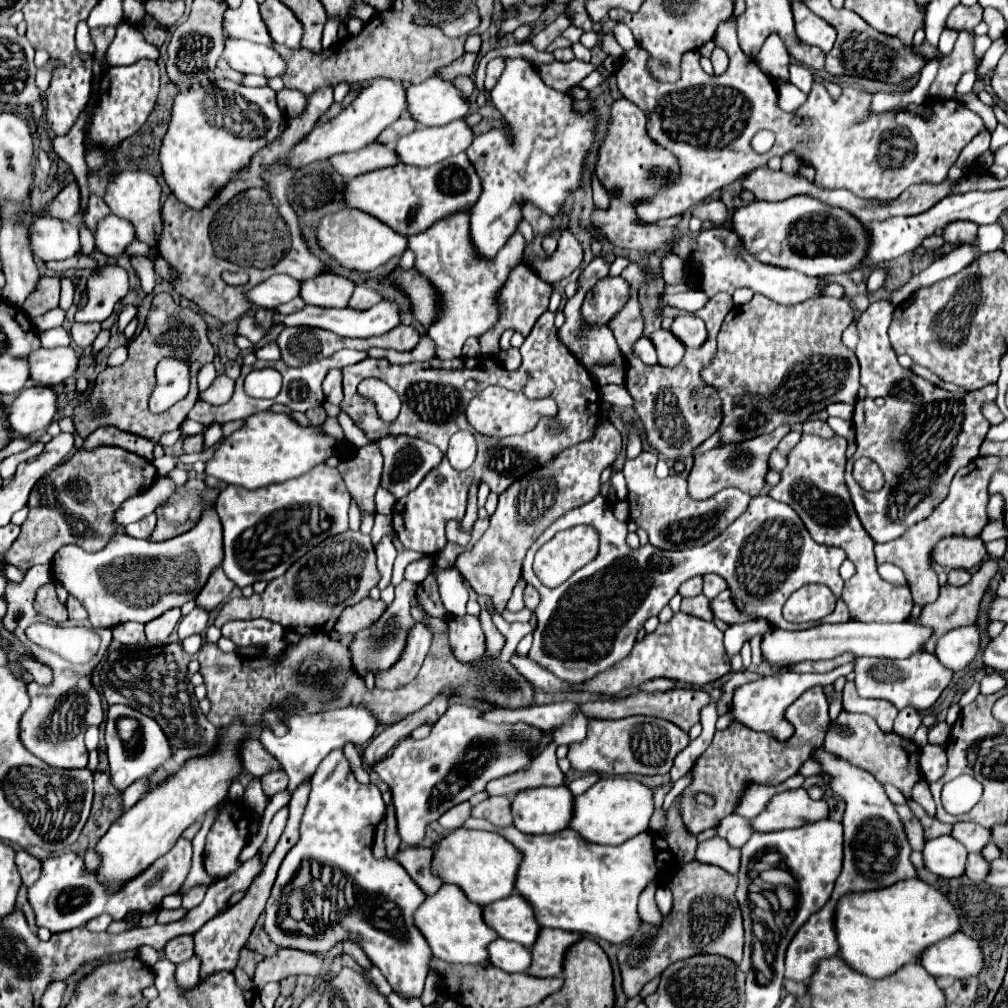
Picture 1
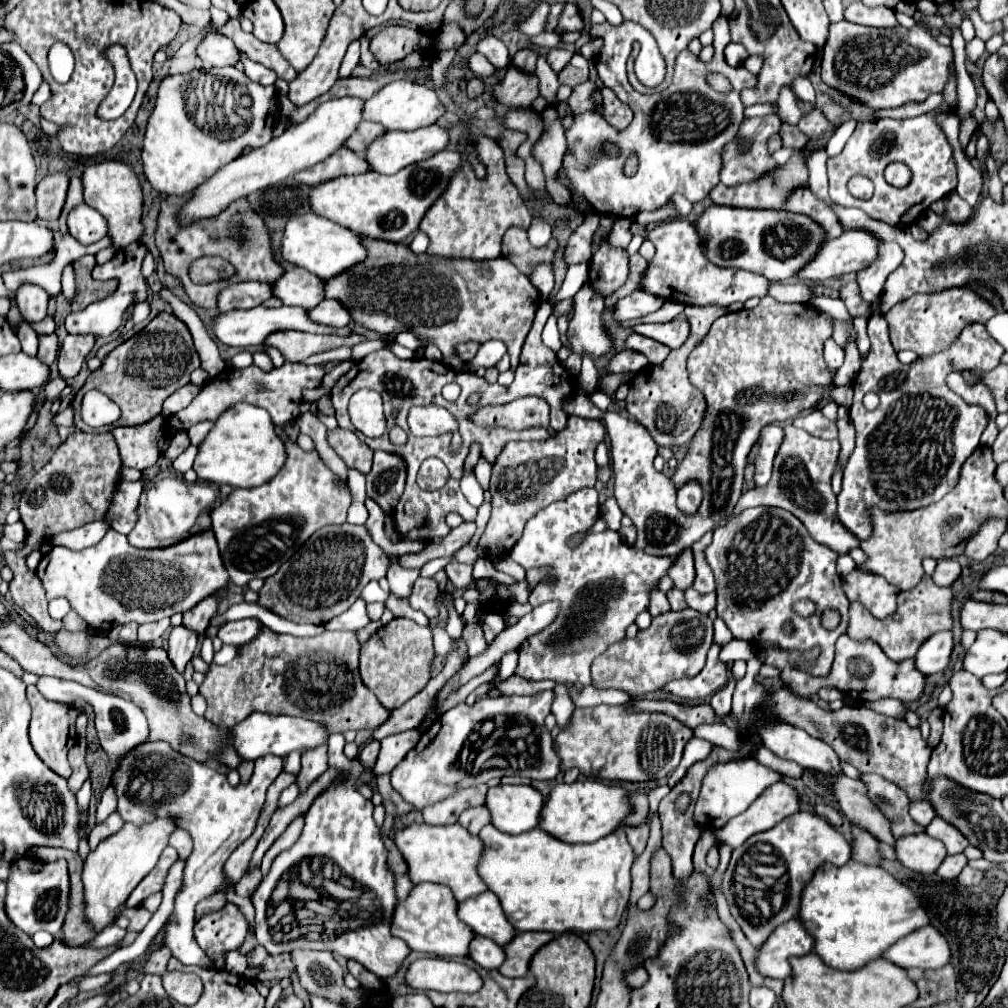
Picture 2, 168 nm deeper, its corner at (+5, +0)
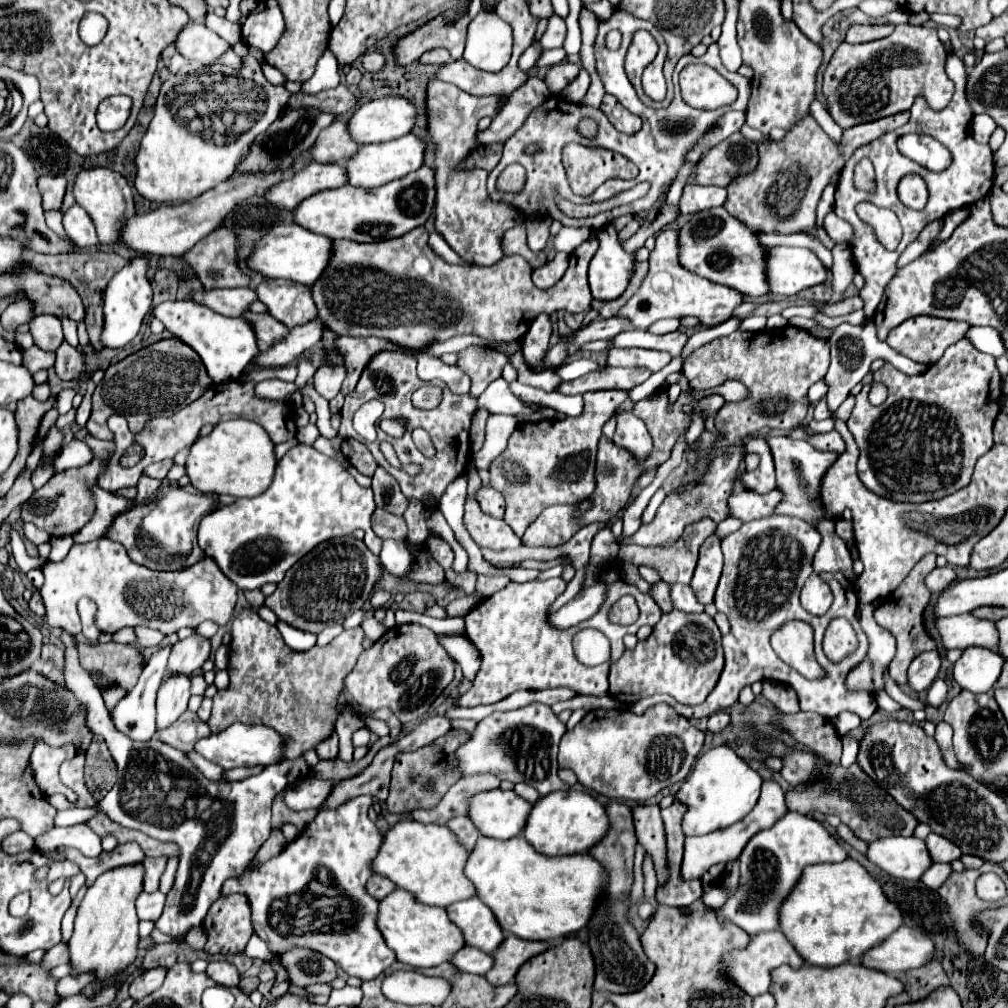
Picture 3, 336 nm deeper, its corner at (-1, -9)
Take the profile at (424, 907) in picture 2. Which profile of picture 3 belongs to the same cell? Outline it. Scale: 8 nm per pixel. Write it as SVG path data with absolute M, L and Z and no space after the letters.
M395 889L391 895L381 899L377 927L387 945L397 953L397 959L411 967L435 967L447 963L461 947L465 947L465 937L457 925L453 925L443 907L425 905L403 889Z

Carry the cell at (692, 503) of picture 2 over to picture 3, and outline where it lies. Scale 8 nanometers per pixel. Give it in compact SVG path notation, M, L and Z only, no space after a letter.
M705 517L705 519L699 519L697 523L691 523L689 527L685 527L681 539L669 547L643 547L638 545L621 546L619 556L625 562L633 563L637 566L646 565L653 567L653 569L657 569L659 575L661 575L661 579L663 579L665 583L669 583L669 585L673 585L673 583L689 585L689 583L691 583L691 577L693 577L693 571L695 571L695 565L697 565L699 547L701 547L701 543L703 543L709 535L715 533L715 527L717 527L717 525L715 525L709 517Z

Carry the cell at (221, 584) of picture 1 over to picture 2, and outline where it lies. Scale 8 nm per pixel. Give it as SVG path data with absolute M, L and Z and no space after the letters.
M205 598L199 606L191 608L187 614L183 614L183 626L197 636L203 636L211 616L217 614L217 598Z

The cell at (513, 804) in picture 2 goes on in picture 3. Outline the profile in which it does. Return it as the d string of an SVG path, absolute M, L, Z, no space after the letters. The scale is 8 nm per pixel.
M493 789L471 797L469 817L485 837L509 839L521 835L525 819L533 803L519 797L515 791Z

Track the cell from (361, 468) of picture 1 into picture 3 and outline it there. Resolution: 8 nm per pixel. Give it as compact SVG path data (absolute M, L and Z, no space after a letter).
M345 439L345 441L343 441L343 453L345 453L347 461L349 461L357 471L361 471L363 475L371 477L371 475L375 473L377 461L373 459L371 451L369 451L363 443L359 443L357 439Z

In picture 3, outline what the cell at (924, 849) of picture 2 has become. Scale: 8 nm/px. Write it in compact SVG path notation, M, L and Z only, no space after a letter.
M885 837L873 841L867 857L889 875L911 881L919 881L921 875L933 865L925 841L917 837Z

